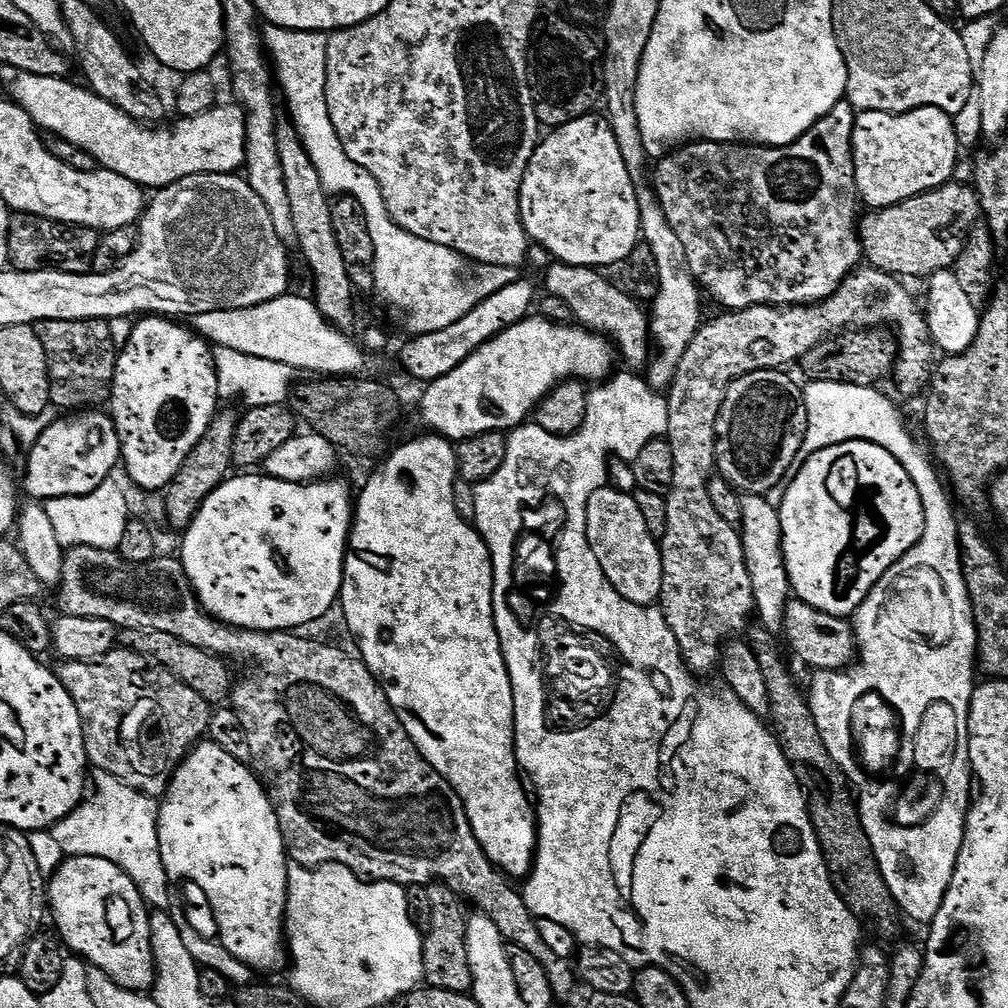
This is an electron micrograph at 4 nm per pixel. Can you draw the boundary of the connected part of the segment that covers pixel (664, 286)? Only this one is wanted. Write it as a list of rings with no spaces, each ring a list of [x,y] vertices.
[[[647,191],[640,192],[638,210],[643,243],[653,251],[657,263],[657,282],[660,289],[650,304],[650,336],[654,341],[655,351],[657,348],[660,353],[651,357],[646,368],[646,379],[651,388],[667,390],[672,387],[672,380],[675,379],[679,363],[682,362],[682,354],[686,354],[686,346],[694,342],[694,334],[702,323],[702,292],[688,268],[686,250],[682,250],[682,242],[678,242],[678,234],[674,234],[674,226],[670,226],[659,198],[655,191]]]

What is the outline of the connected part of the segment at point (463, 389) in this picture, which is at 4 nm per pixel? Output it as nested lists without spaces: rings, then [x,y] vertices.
[[[532,314],[478,346],[456,369],[429,383],[420,400],[420,416],[428,427],[425,429],[453,442],[487,432],[507,434],[525,423],[556,385],[573,378],[581,382],[607,381],[614,372],[612,356],[614,360],[613,345],[605,337],[583,326],[555,324],[543,315]]]

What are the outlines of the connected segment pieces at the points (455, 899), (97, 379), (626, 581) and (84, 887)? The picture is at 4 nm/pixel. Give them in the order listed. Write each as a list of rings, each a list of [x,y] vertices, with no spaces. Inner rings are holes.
[[[433,882],[427,885],[426,891],[430,898],[430,926],[432,929],[424,936],[424,980],[434,988],[465,994],[471,993],[470,958],[466,958],[468,921],[466,911],[464,912],[465,905],[462,903],[461,897],[445,884]]]
[[[42,320],[35,329],[38,338],[42,338],[42,350],[46,350],[51,407],[56,410],[96,410],[107,405],[112,399],[118,355],[108,321]]]
[[[605,486],[590,494],[586,506],[586,538],[590,542],[590,550],[594,550],[594,558],[598,558],[598,566],[602,566],[602,574],[626,598],[635,604],[655,605],[662,594],[662,554],[657,537],[646,530],[646,522],[642,519],[642,510],[638,510],[635,495],[619,492],[616,488]]]
[[[70,856],[46,884],[46,904],[50,916],[56,919],[55,931],[65,949],[87,962],[91,967],[102,970],[118,986],[131,992],[147,993],[156,983],[154,950],[150,946],[150,908],[144,903],[136,883],[114,862],[93,856]]]

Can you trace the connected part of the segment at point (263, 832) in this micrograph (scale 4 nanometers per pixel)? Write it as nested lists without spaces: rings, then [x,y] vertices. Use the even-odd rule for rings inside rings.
[[[201,742],[185,756],[184,761],[176,767],[172,773],[172,780],[168,783],[168,790],[162,797],[160,804],[160,825],[158,826],[158,842],[162,854],[162,866],[166,868],[169,883],[181,886],[189,884],[200,889],[204,894],[208,907],[213,908],[214,918],[217,919],[217,930],[219,942],[238,958],[246,966],[250,966],[253,973],[276,972],[286,964],[286,937],[284,935],[284,911],[288,905],[288,870],[290,861],[287,852],[284,850],[284,839],[282,830],[278,826],[278,814],[272,805],[272,799],[268,796],[259,776],[247,763],[235,760],[226,750],[222,750],[217,744]]]

